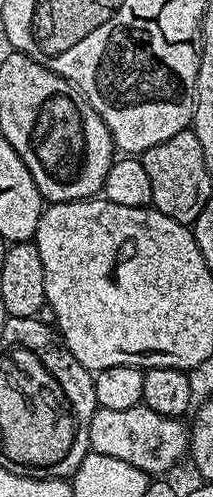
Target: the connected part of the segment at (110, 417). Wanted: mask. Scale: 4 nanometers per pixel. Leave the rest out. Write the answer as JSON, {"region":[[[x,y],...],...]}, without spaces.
{"region":[[[143,403],[126,407],[126,411],[97,408],[88,424],[88,447],[93,453],[122,459],[122,463],[130,463],[130,467],[138,467],[146,474],[164,475],[183,457],[185,460],[190,449],[190,433],[181,418],[158,415],[158,411]]]}

